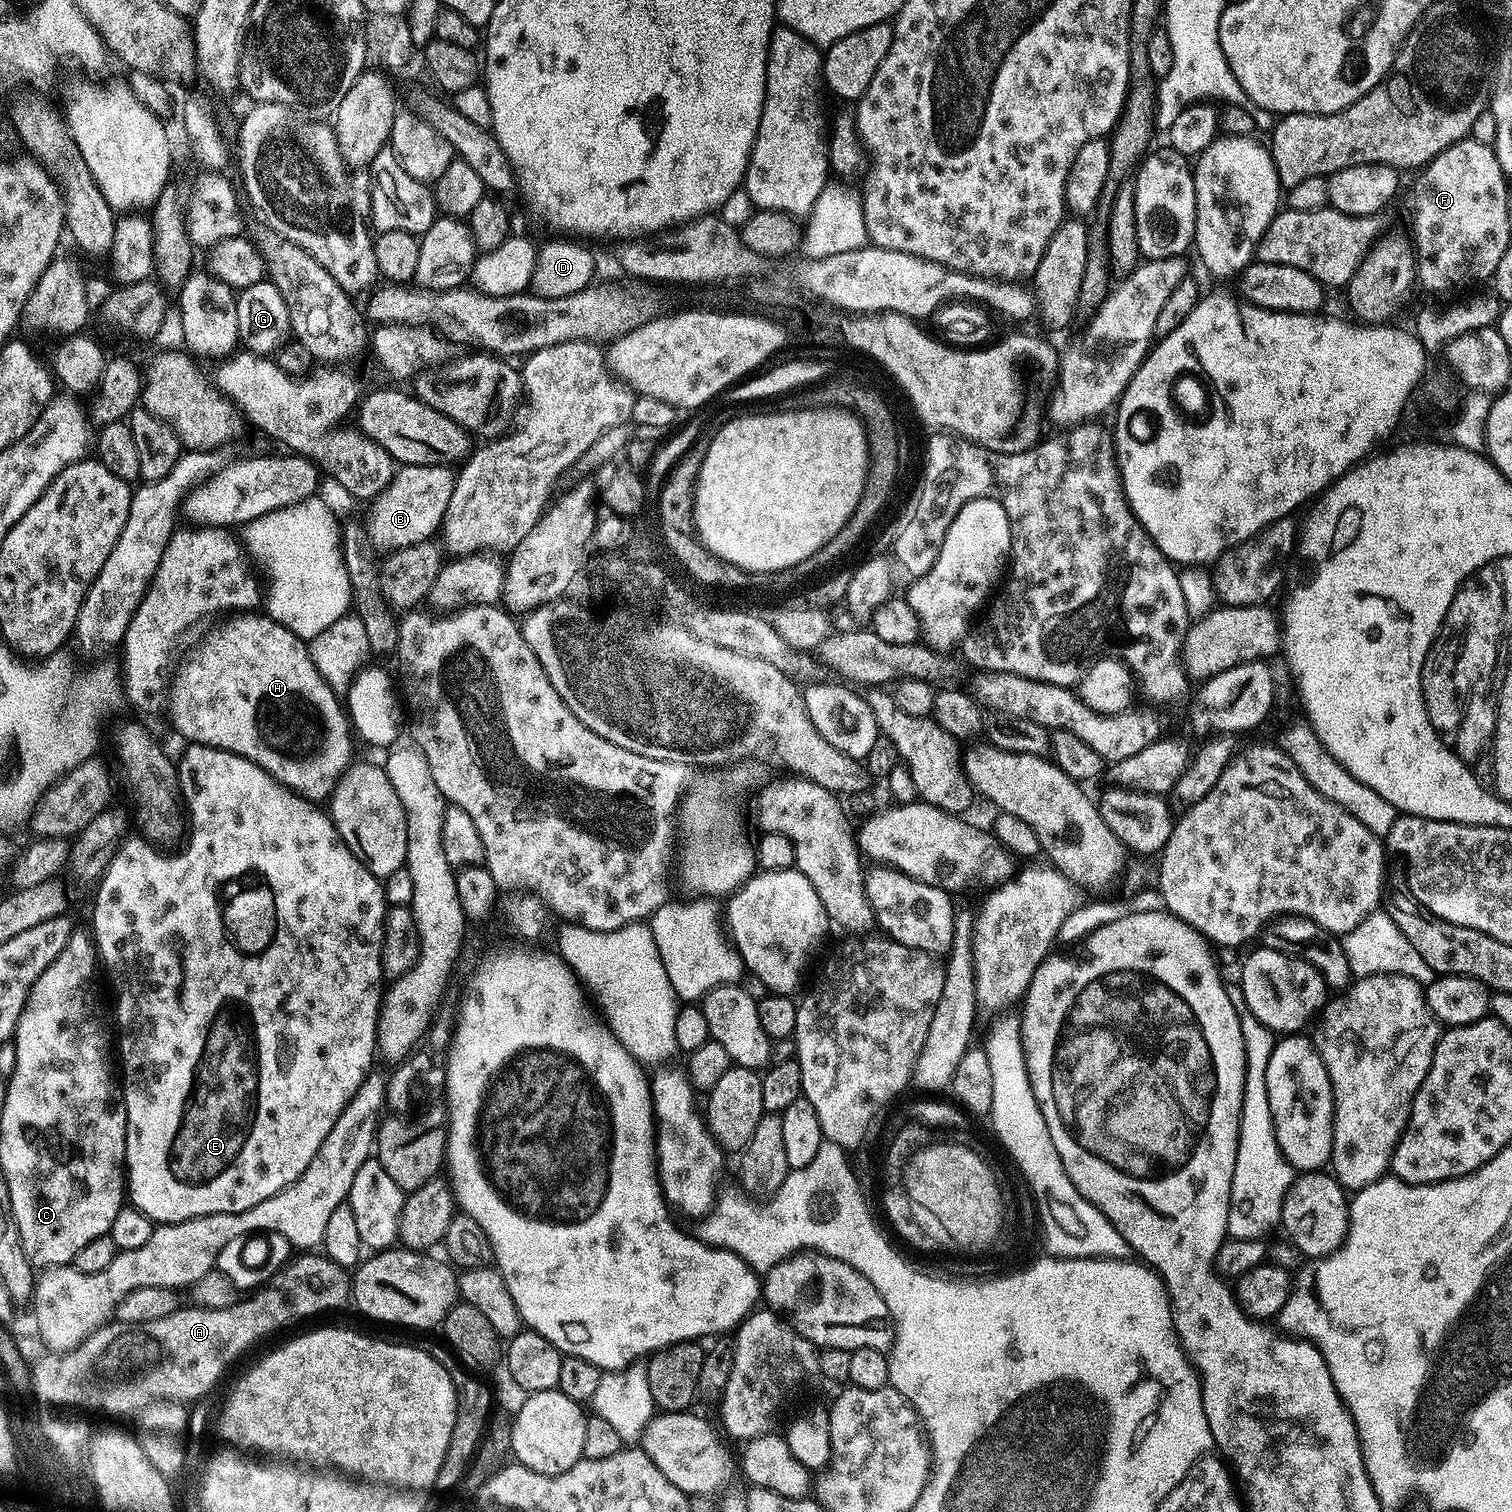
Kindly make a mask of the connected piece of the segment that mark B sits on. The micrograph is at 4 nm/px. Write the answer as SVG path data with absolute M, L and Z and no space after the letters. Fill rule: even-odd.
M447 463L443 464L405 464L397 467L396 477L390 486L377 496L372 508L372 522L368 524L369 535L375 545L380 544L387 550L395 550L415 543L429 541L441 531L446 506L450 506L450 500L416 500L418 488L422 488L422 482L426 482L422 476L426 474L444 474L449 468Z

